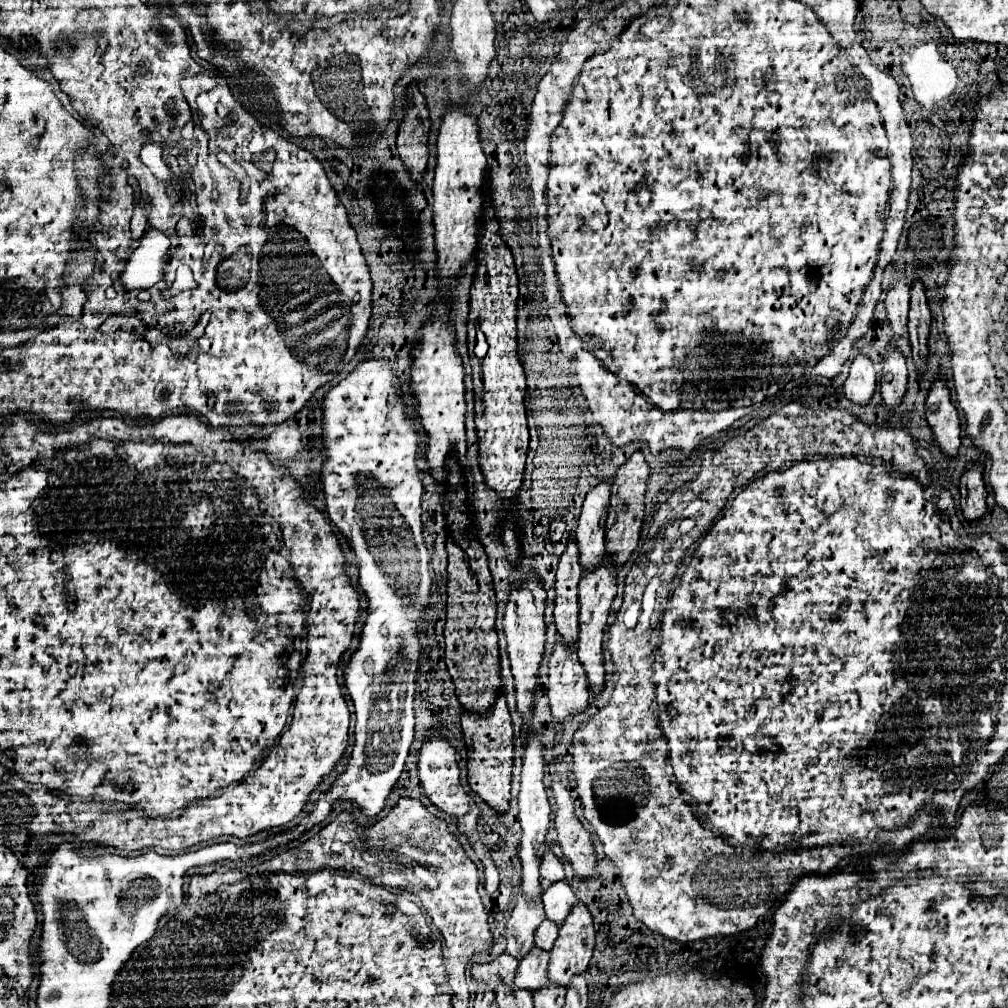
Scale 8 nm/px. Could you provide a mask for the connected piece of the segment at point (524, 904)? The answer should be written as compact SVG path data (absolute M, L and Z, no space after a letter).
M519 896L507 922L507 954L517 960L527 956L527 952L531 952L535 946L535 930L543 920L543 904L531 904Z

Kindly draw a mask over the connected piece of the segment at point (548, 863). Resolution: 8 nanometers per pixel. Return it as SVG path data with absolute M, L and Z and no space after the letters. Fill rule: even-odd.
M547 852L545 856L543 856L543 862L541 862L541 886L543 886L543 890L547 890L551 884L555 884L555 882L559 882L559 880L565 880L565 872L563 872L563 864L561 864L561 860L555 856L555 854L551 854L551 852Z

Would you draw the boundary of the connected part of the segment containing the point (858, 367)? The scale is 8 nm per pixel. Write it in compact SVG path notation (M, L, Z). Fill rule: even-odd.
M859 354L853 362L851 362L851 370L849 370L849 376L843 384L843 390L845 390L845 396L855 402L855 404L869 404L869 400L873 398L875 394L875 386L877 386L877 378L875 378L875 368L873 368L873 362Z

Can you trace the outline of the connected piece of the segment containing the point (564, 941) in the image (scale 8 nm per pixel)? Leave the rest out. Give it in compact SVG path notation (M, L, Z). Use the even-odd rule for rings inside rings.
M577 902L567 916L559 938L551 950L547 978L551 984L567 988L571 978L583 974L589 966L595 946L595 928L589 910L583 902Z

